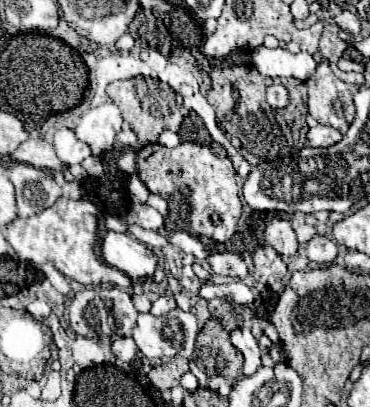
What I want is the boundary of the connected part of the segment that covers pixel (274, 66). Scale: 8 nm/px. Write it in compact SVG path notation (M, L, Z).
M264 45L256 47L252 51L252 65L266 75L266 77L294 77L300 81L306 81L316 73L318 63L310 53L296 53L292 55L288 49L268 49Z

